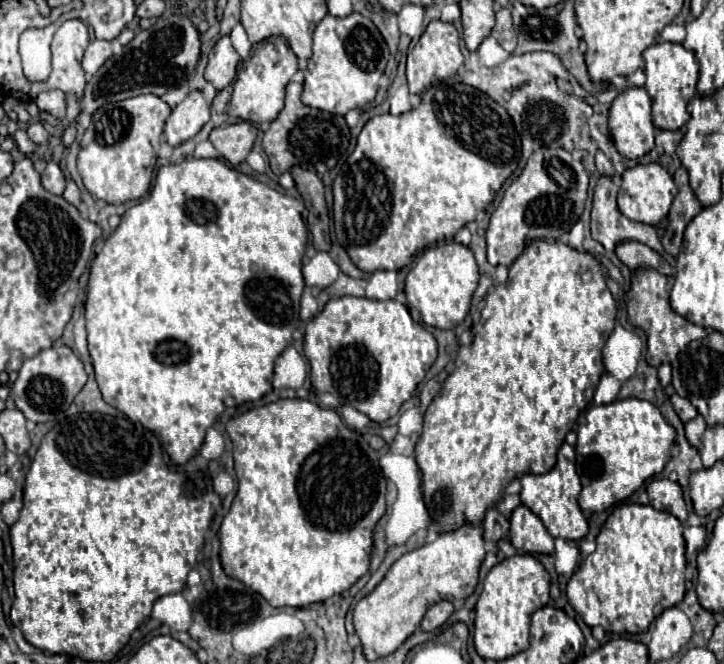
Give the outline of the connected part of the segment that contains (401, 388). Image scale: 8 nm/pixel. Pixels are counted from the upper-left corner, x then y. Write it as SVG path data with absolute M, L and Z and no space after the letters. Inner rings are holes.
M341 296L331 298L325 308L307 324L305 330L305 356L311 364L311 384L317 392L333 394L339 404L353 406L369 416L373 422L385 422L395 416L403 402L407 402L427 370L437 358L437 342L421 324L417 324L407 306L395 300L371 300Z

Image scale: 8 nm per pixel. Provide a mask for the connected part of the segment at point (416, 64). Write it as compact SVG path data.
M441 20L429 22L427 30L415 44L413 52L407 56L407 80L409 80L411 94L421 94L433 82L455 76L457 70L461 68L461 64L463 64L463 54L459 48L459 32L455 30L455 26L441 22Z

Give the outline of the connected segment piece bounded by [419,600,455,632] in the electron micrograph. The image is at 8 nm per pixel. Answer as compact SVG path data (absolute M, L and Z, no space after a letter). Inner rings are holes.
M443 600L443 602L439 602L439 604L433 604L433 606L427 610L425 618L421 620L419 628L421 628L423 632L433 632L433 630L441 628L441 626L447 622L447 618L453 614L453 610L455 610L453 604L447 602L447 600Z

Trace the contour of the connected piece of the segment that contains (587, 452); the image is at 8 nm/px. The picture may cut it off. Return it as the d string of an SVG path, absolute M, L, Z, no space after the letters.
M625 398L625 400L615 400L605 406L591 406L583 422L577 430L577 474L581 478L581 496L579 496L579 506L587 512L603 512L607 508L613 508L627 500L639 486L645 484L647 478L659 474L665 464L671 458L671 444L675 440L675 430L667 420L661 416L659 408L649 404L647 400L639 398Z

